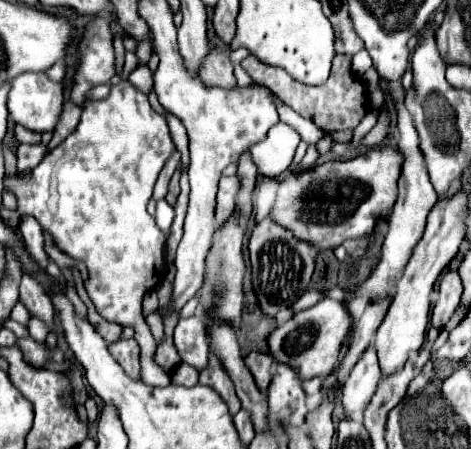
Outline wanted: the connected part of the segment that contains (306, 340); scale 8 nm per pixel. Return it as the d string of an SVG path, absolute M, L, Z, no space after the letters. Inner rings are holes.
M324 297L314 307L296 313L290 321L280 325L268 337L268 347L270 347L270 353L276 357L276 361L288 363L292 369L298 371L300 379L312 379L318 375L326 377L338 365L338 351L342 347L342 341L348 329L350 329L348 307L342 301Z

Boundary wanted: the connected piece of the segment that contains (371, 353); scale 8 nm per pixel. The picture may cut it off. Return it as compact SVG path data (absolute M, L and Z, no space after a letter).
M368 347L342 387L342 407L348 417L358 417L366 409L370 397L374 397L380 377L382 371L378 365L378 355L372 347Z

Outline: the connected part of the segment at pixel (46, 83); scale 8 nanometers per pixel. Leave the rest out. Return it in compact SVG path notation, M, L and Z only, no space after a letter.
M22 73L12 81L8 93L8 113L14 123L20 123L32 131L54 131L64 105L64 85L52 81L46 73Z

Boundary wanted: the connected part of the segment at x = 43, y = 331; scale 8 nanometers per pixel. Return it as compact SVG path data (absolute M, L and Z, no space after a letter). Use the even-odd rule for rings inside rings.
M30 316L30 321L28 322L28 331L30 337L37 342L44 342L48 335L48 330L44 323L32 316Z

